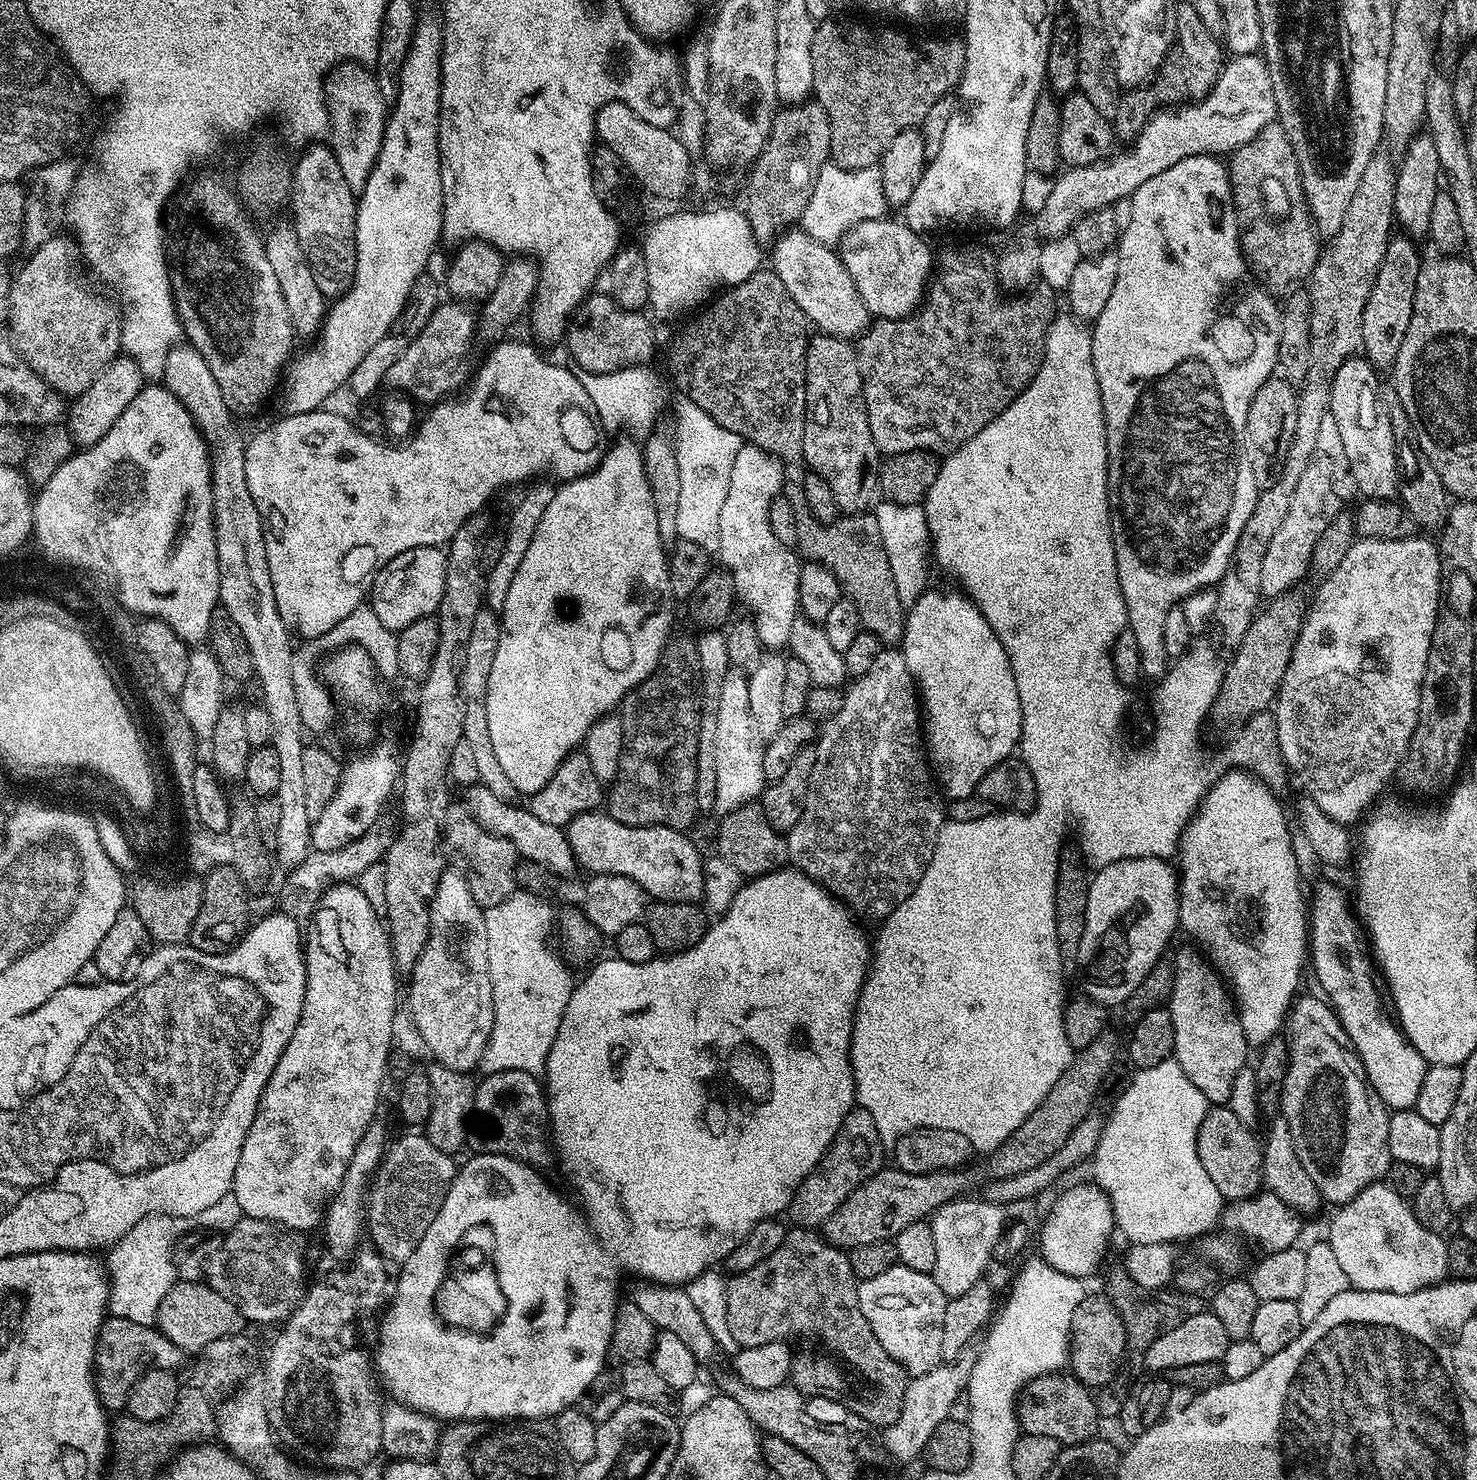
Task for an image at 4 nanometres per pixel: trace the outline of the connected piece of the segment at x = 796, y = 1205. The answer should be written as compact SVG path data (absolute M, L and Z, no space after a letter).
M859 1106L853 1107L852 1111L846 1114L846 1118L842 1122L838 1134L832 1140L832 1144L825 1152L823 1160L813 1167L816 1169L809 1176L807 1173L801 1179L798 1190L793 1194L792 1201L788 1203L786 1216L793 1220L794 1223L792 1224L797 1229L819 1229L823 1225L824 1220L830 1218L830 1214L834 1214L834 1210L838 1210L838 1206L842 1206L842 1202L848 1200L850 1193L861 1182L869 1180L877 1172L881 1171L882 1164L880 1164L880 1159L883 1158L884 1152L886 1152L886 1148L880 1142L878 1126L874 1126L874 1118L870 1118L870 1114L866 1109Z

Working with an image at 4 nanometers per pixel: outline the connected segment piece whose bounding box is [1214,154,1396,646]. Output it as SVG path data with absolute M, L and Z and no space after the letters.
M1383 154L1370 158L1354 198L1350 198L1350 207L1346 218L1342 218L1342 230L1331 237L1332 244L1323 249L1317 260L1312 275L1306 284L1310 298L1310 362L1306 378L1299 385L1296 397L1298 422L1294 426L1292 445L1284 455L1284 467L1280 469L1276 481L1257 495L1254 510L1242 534L1226 574L1215 585L1216 614L1214 625L1220 636L1229 646L1240 643L1262 604L1262 562L1266 558L1266 549L1274 533L1282 526L1286 510L1290 510L1290 498L1294 498L1294 486L1302 478L1305 470L1314 463L1314 449L1318 442L1318 426L1322 418L1329 415L1330 390L1338 366L1351 356L1357 355L1362 348L1362 310L1366 310L1366 298L1378 278L1378 266L1382 266L1382 254L1394 232L1394 190L1396 189L1396 168Z

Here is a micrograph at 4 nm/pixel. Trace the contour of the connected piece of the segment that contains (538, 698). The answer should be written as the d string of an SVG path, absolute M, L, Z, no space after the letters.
M624 439L628 440L620 440L613 448L611 445L605 451L602 462L593 472L579 476L577 480L561 483L556 488L554 498L550 498L550 506L542 510L542 522L538 522L538 530L534 530L534 538L522 558L522 566L518 566L518 574L514 574L514 582L510 582L510 591L507 592L506 602L499 613L498 650L494 653L483 698L486 723L490 726L490 742L494 745L494 755L498 757L506 778L510 778L517 793L524 795L525 792L525 797L528 798L542 790L542 786L546 786L546 782L554 778L554 770L558 770L560 763L583 745L590 726L594 726L596 720L609 715L613 710L619 709L624 695L634 691L656 669L664 647L673 635L674 597L668 573L668 556L666 546L658 534L658 514L654 514L654 494L650 492L650 482L644 472L644 453L635 439Z

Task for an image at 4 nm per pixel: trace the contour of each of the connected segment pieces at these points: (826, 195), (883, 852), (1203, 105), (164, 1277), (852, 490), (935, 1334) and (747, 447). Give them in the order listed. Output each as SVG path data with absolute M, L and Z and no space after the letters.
M829 162L818 174L814 194L800 216L799 227L813 236L818 243L836 246L855 224L860 224L863 220L881 219L888 211L879 167L845 170Z
M881 647L878 659L870 666L870 670L866 670L866 674L855 677L847 685L842 710L838 710L823 725L822 731L815 741L815 746L816 761L810 774L810 786L806 794L802 818L798 818L798 826L794 826L786 833L791 867L795 871L809 876L811 880L822 884L835 899L847 904L849 909L855 910L857 913L865 912L866 915L873 916L876 922L883 922L898 904L906 902L906 898L910 898L910 894L914 894L914 890L934 854L938 834L946 823L946 804L942 799L941 789L934 779L933 769L930 767L930 761L926 755L926 744L922 739L922 708L918 703L916 681L912 679L910 666L906 666L906 658L899 647Z
M1260 54L1233 55L1221 67L1218 82L1214 82L1210 94L1188 103L1155 113L1140 135L1125 147L1128 148L1125 152L1117 151L1098 164L1065 167L1055 177L1043 209L1034 215L1035 235L1041 241L1067 236L1083 216L1094 210L1112 208L1119 200L1127 201L1142 182L1150 182L1150 178L1162 174L1162 170L1170 170L1174 162L1191 156L1220 158L1231 154L1276 120L1274 86L1270 82L1268 63Z
M144 1222L135 1224L117 1244L107 1249L108 1312L130 1322L155 1325L158 1306L177 1284L178 1277L170 1244L156 1236L155 1230L148 1226Z
M816 334L808 341L803 461L815 475L822 478L822 482L826 482L826 486L830 486L834 502L838 502L841 513L864 514L873 507L878 496L882 453L874 442L874 434L870 434L870 418L866 414L866 398L862 390L862 374L858 370L856 349L842 337Z
M897 1263L878 1278L859 1281L856 1289L858 1306L874 1330L874 1338L882 1342L882 1350L894 1358L909 1374L928 1372L941 1363L942 1318L946 1314L949 1297L931 1274L910 1270Z
M745 443L738 450L738 458L734 462L734 470L730 470L730 486L726 494L726 502L722 502L722 510L718 514L718 555L723 567L732 577L732 589L736 591L739 607L744 607L752 624L758 630L761 645L768 650L784 650L788 647L790 626L798 618L800 599L798 598L798 582L800 581L801 557L793 549L787 548L778 538L774 538L774 530L770 530L770 502L781 495L784 487L784 466L777 456L771 456L758 446Z

